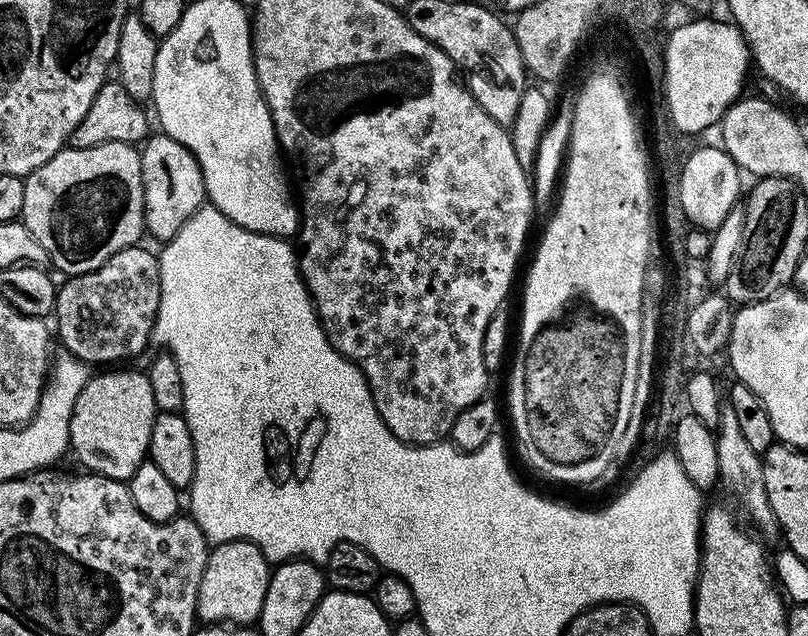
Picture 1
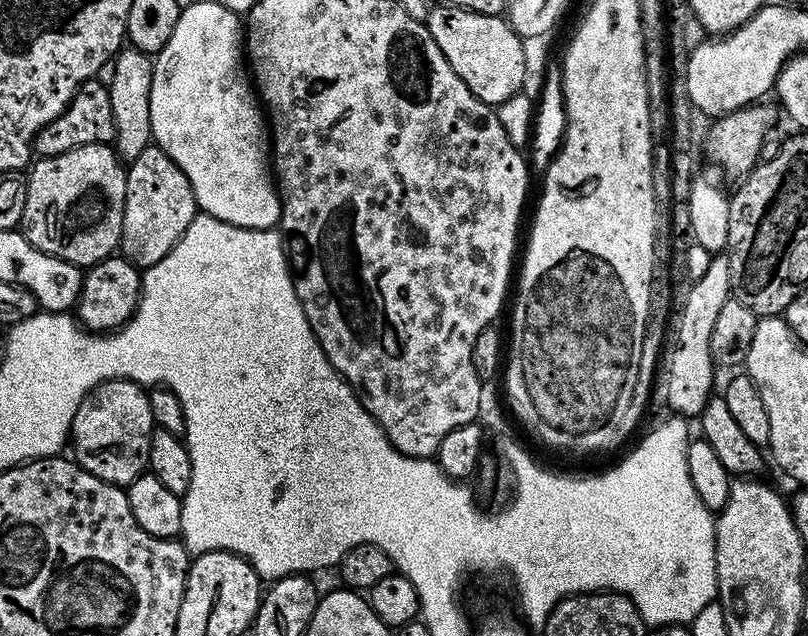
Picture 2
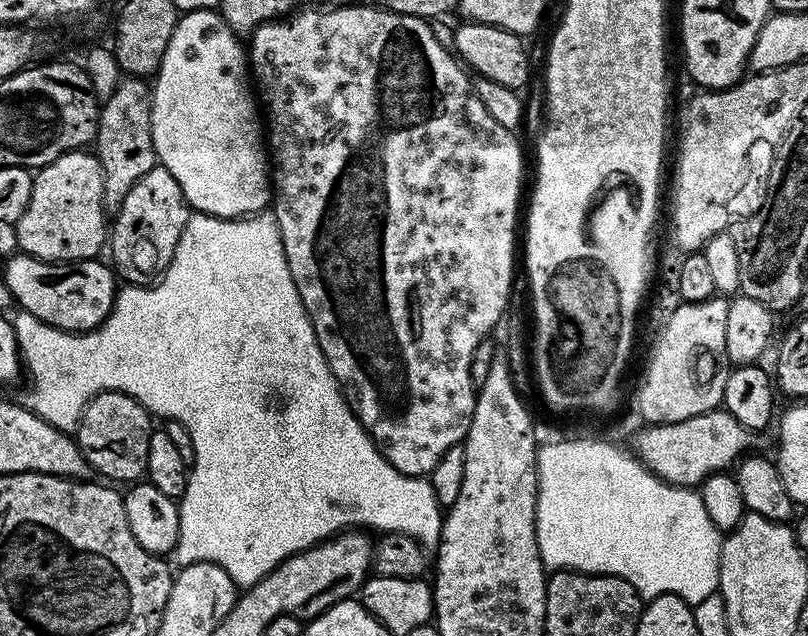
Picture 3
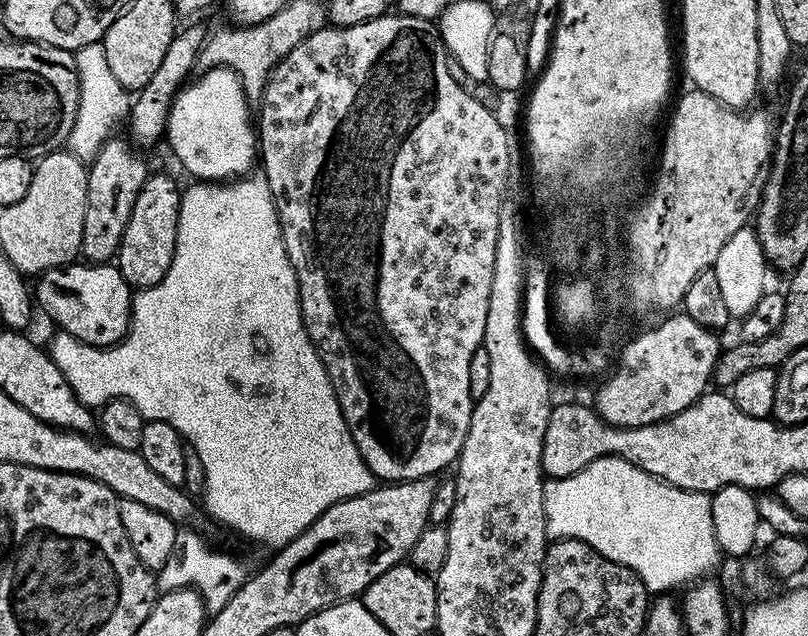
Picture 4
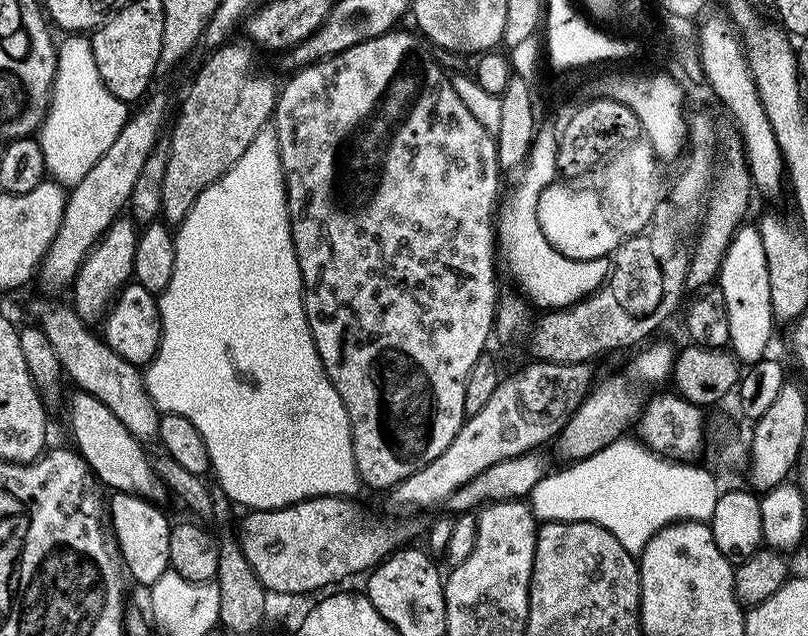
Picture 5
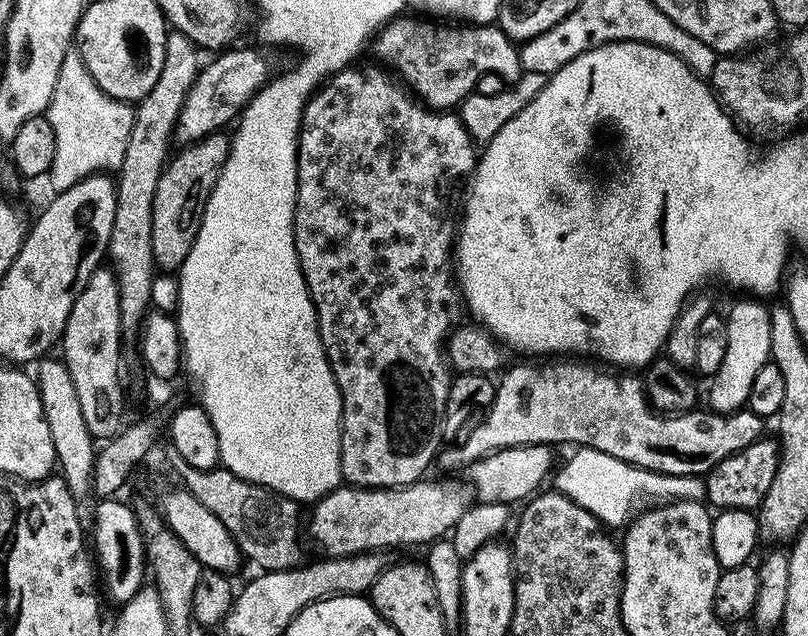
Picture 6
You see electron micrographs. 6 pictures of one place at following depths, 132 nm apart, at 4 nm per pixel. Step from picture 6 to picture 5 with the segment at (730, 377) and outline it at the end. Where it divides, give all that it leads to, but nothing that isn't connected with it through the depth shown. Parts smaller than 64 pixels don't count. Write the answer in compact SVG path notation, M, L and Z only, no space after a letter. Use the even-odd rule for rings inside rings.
M741 226L734 234L722 258L718 286L726 298L726 314L730 318L731 351L741 362L765 359L768 343L772 340L774 317L770 306L770 273L766 270L766 250L762 250L759 227Z

